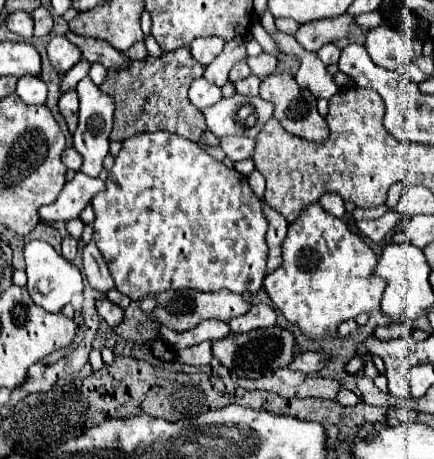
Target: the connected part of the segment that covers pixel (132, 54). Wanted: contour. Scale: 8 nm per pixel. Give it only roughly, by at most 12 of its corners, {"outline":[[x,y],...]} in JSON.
{"outline":[[142,41],[122,51],[128,59],[144,59],[148,55]]}

